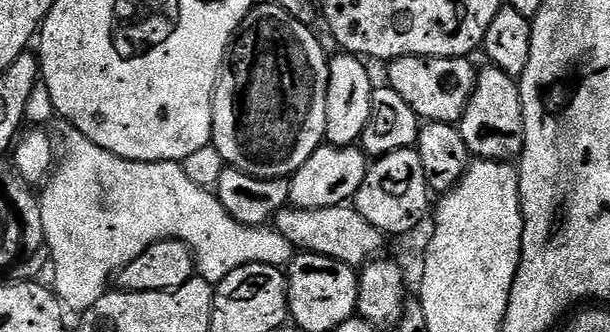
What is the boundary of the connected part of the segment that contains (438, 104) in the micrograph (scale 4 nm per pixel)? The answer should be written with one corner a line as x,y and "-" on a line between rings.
398,57
386,66
386,84
393,91
397,91
397,95
401,95
401,99
405,99
405,103
409,103
409,107
413,107
415,114
424,122
440,121
455,125
462,119
471,93
475,90
477,69
471,63
465,57

